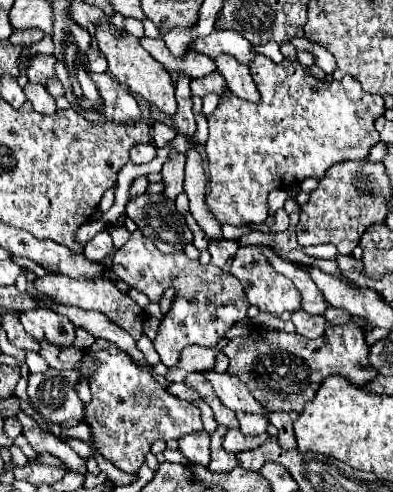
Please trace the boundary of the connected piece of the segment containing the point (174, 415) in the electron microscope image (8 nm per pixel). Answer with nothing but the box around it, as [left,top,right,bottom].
[84,339,202,473]

